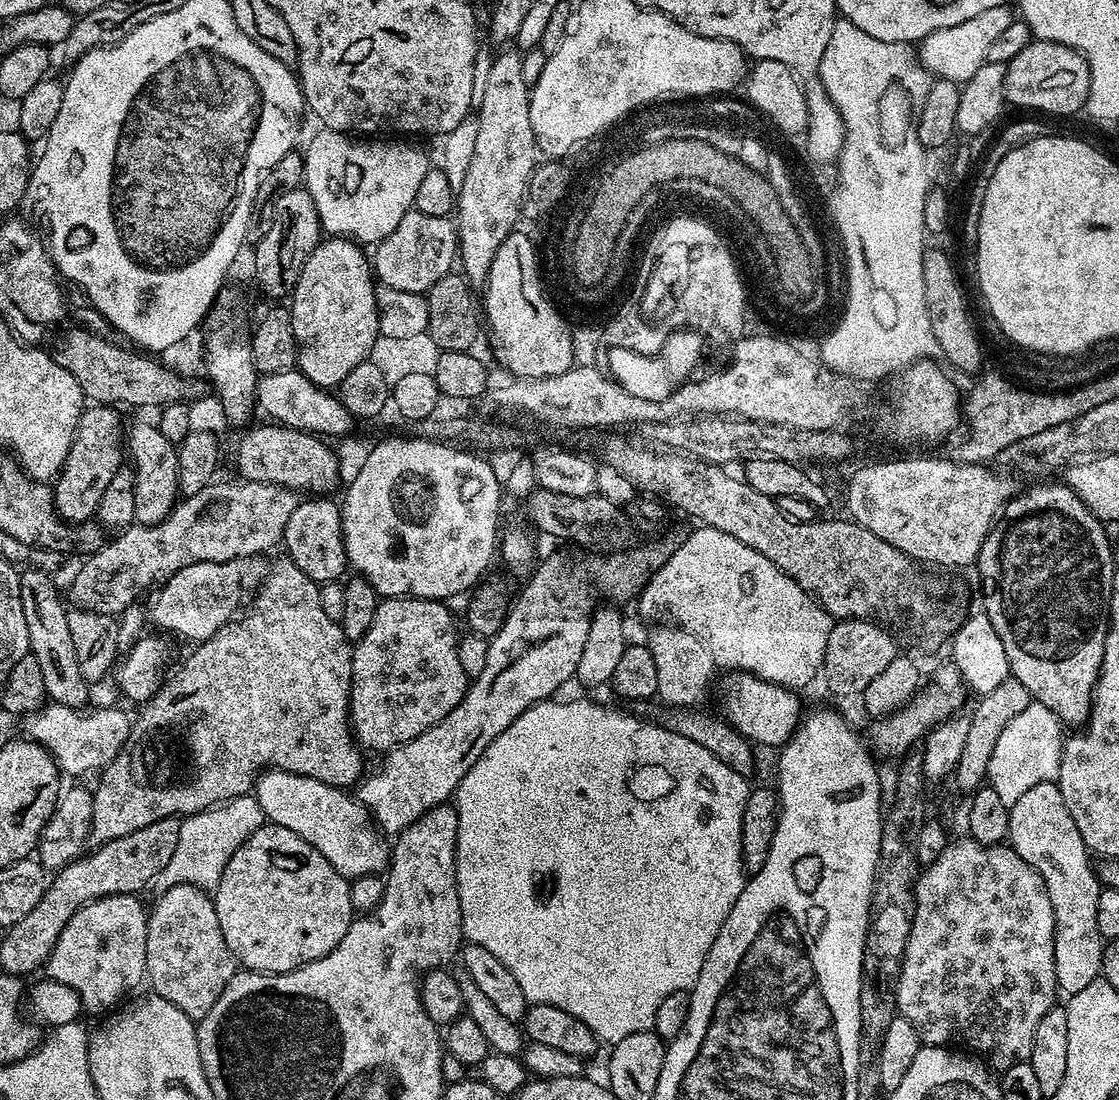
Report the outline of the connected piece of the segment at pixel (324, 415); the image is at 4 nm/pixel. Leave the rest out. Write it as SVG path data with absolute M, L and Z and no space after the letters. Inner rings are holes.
M266 372L256 382L256 403L259 411L265 412L269 421L285 428L310 432L321 438L344 436L352 428L354 417L341 402L339 395L327 388L319 388L304 372Z

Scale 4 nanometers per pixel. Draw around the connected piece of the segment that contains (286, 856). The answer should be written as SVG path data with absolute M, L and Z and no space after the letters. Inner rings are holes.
M266 822L234 850L220 882L214 889L214 903L226 946L249 972L292 972L334 950L352 925L349 881L334 870L310 844L284 826Z

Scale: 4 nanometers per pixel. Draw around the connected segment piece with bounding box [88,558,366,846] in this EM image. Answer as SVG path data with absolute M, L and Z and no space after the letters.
M281 558L273 568L271 565L265 571L263 580L255 589L247 605L248 613L244 617L241 615L239 618L233 618L209 640L199 641L193 647L196 649L185 658L184 665L172 677L169 675L161 683L155 696L150 697L148 703L137 711L140 713L137 716L135 714L131 721L131 732L123 751L113 758L112 764L108 764L99 773L100 781L97 782L96 788L91 789L94 814L92 815L92 829L88 835L89 845L99 846L114 838L134 834L134 830L142 830L142 826L150 826L159 820L193 816L195 812L207 812L208 809L218 804L224 804L239 796L247 796L253 791L261 773L267 769L306 775L308 778L314 778L332 787L345 790L351 789L365 775L366 767L364 768L363 756L365 753L358 747L350 723L353 645L346 638L344 629L340 627L338 621L330 618L326 610L322 610L320 589L321 585L311 580L306 574L302 574L302 570L298 570L293 560Z

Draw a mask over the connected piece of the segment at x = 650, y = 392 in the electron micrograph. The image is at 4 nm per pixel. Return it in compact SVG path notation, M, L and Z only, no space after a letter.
M675 329L665 337L659 351L651 356L624 347L614 347L605 351L604 358L609 375L630 391L630 394L647 401L662 401L694 374L692 372L702 356L704 347L706 342L699 332L692 329Z

